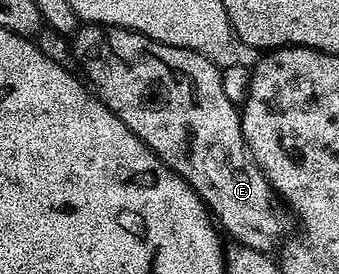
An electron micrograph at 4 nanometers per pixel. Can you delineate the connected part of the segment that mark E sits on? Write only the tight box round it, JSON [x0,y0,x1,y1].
[70,23,287,251]

